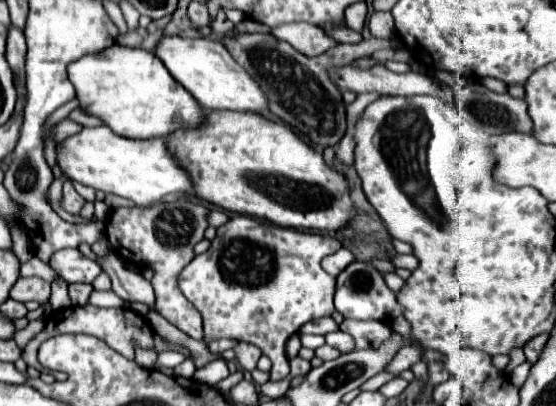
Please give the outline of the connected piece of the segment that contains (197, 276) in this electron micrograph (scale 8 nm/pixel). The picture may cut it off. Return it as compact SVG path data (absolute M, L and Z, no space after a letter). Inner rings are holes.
M235 216L225 226L217 228L217 238L211 242L211 248L183 268L179 274L179 288L203 318L205 342L235 338L239 342L255 344L273 362L271 380L281 380L289 374L289 360L285 356L285 342L289 336L299 332L305 322L331 316L335 310L335 278L321 268L321 260L329 254L335 254L339 248L341 242L333 236L281 228L253 216Z

